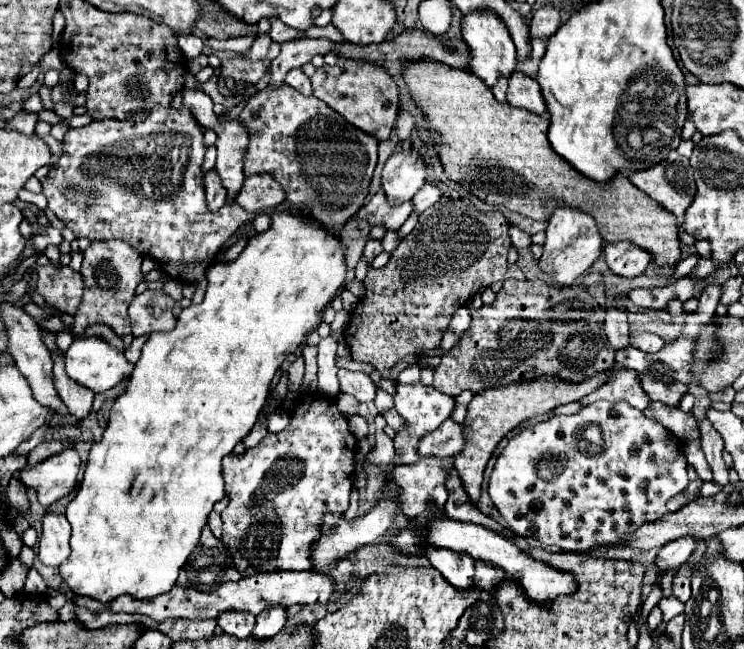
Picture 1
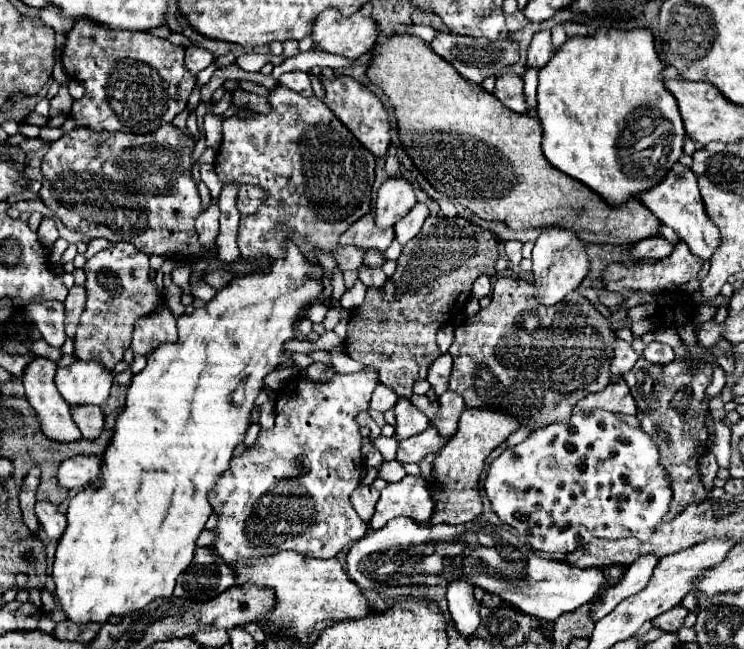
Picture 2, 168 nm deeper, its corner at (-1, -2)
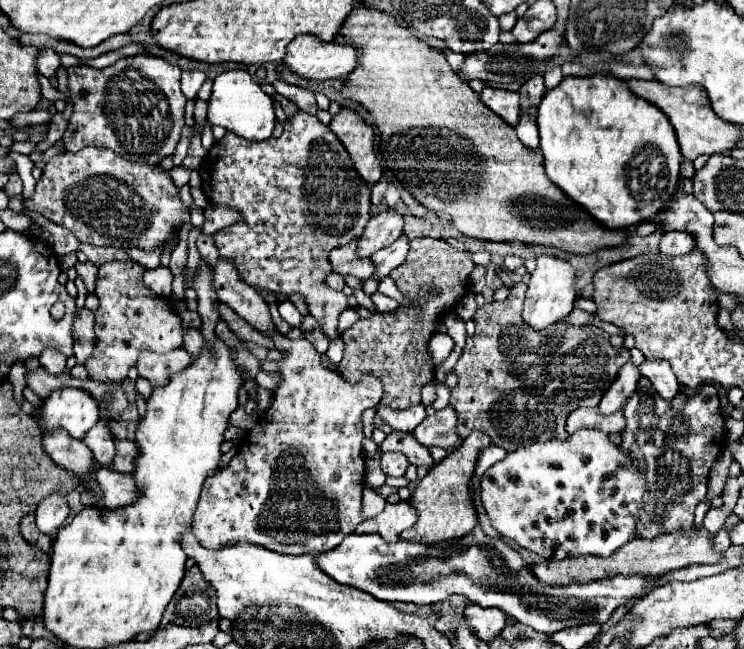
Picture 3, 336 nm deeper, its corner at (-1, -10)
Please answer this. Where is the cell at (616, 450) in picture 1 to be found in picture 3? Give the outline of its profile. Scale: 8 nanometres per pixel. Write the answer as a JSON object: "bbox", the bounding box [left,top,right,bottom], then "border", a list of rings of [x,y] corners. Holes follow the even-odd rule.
{"bbox":[480,429,644,559],"border":[[[578,429],[574,435],[570,435],[566,441],[536,441],[528,447],[516,449],[514,453],[508,453],[502,461],[498,461],[496,465],[492,465],[484,477],[482,477],[482,485],[480,485],[480,497],[482,497],[482,505],[490,517],[492,527],[508,539],[514,539],[520,547],[538,553],[544,559],[566,559],[566,557],[576,557],[576,555],[598,555],[598,557],[606,557],[610,553],[614,553],[618,547],[626,545],[632,537],[634,537],[634,527],[636,527],[636,513],[642,507],[642,495],[644,495],[644,475],[632,465],[632,461],[624,455],[624,451],[618,445],[612,445],[608,435],[602,431],[594,431],[594,429]]]}

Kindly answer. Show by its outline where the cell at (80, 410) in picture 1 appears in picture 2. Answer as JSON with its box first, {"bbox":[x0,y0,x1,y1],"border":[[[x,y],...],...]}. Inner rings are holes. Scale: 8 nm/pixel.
{"bbox":[70,407,104,439],"border":[[[70,407],[74,423],[82,431],[84,439],[96,439],[104,429],[104,415],[100,407]]]}

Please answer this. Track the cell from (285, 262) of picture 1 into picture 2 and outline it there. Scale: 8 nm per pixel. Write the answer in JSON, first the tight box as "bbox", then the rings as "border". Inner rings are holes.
{"bbox":[52,239,324,623],"border":[[[286,239],[286,255],[284,259],[274,259],[270,261],[268,269],[256,269],[248,275],[236,277],[232,279],[226,287],[222,287],[214,299],[210,299],[206,303],[206,307],[196,309],[194,313],[184,313],[178,317],[178,341],[176,343],[160,343],[160,347],[156,347],[148,357],[146,357],[146,367],[136,373],[132,377],[132,383],[128,387],[128,395],[126,395],[126,405],[124,411],[116,417],[116,425],[114,425],[114,435],[112,441],[108,445],[108,451],[102,455],[102,467],[100,467],[100,477],[98,477],[98,485],[88,485],[84,487],[80,493],[76,493],[70,499],[68,505],[68,529],[64,531],[64,535],[58,541],[58,549],[56,549],[56,559],[54,559],[54,569],[52,569],[52,577],[56,583],[56,597],[60,607],[64,609],[66,617],[72,619],[74,623],[106,623],[110,615],[128,615],[132,611],[138,611],[142,607],[146,607],[152,599],[156,597],[170,597],[176,585],[178,575],[192,563],[194,551],[196,551],[196,539],[202,533],[212,507],[210,507],[210,489],[216,487],[218,479],[222,477],[222,471],[226,471],[232,453],[236,449],[236,445],[244,443],[246,431],[250,427],[250,411],[254,407],[254,401],[260,393],[260,389],[264,387],[264,377],[268,373],[272,373],[278,365],[280,365],[280,355],[284,353],[284,343],[294,339],[294,325],[304,317],[306,307],[310,307],[316,299],[320,299],[324,287],[322,287],[322,275],[324,275],[324,267],[318,263],[308,261],[302,251],[296,247],[296,243],[290,243]]]}

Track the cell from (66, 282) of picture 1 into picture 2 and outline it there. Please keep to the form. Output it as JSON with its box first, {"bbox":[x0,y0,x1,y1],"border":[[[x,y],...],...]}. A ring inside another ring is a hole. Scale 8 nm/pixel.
{"bbox":[64,285,86,337],"border":[[[74,285],[68,291],[68,297],[64,301],[64,305],[66,305],[66,335],[68,337],[74,337],[80,313],[84,311],[84,303],[86,303],[86,291],[84,291],[84,287]]]}

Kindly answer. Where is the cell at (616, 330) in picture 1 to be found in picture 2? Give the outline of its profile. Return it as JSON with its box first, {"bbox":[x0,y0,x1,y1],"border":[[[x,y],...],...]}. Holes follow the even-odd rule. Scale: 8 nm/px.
{"bbox":[610,337,638,379],"border":[[[616,337],[614,359],[612,359],[612,365],[610,365],[610,369],[612,369],[612,379],[616,379],[616,377],[624,375],[626,371],[630,371],[630,369],[634,367],[636,359],[638,359],[638,355],[636,355],[636,351],[632,349],[632,345],[626,343],[626,341],[622,341],[620,337]]]}

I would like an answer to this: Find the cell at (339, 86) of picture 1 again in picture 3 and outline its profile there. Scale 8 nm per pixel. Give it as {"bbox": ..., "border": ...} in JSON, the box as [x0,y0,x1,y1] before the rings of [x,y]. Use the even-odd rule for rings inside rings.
{"bbox":[330,109,382,187],"border":[[[340,109],[336,117],[330,121],[330,131],[342,141],[346,151],[350,153],[350,159],[354,163],[354,169],[364,179],[368,187],[380,181],[382,169],[380,161],[374,155],[374,131],[370,125],[366,125],[358,113],[350,109]]]}

